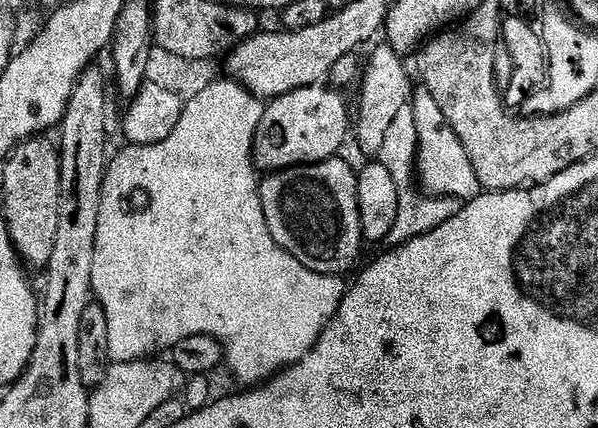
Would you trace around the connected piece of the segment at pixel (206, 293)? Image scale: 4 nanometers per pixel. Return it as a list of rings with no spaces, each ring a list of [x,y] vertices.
[[[220,77],[215,83],[212,83],[208,89],[203,90],[197,96],[191,96],[190,102],[185,106],[182,117],[178,121],[178,125],[174,125],[174,133],[170,133],[170,137],[166,137],[166,141],[158,141],[154,145],[142,145],[141,147],[125,146],[125,151],[120,151],[116,156],[111,156],[110,162],[107,164],[104,173],[104,184],[102,185],[102,201],[100,202],[100,212],[98,213],[98,237],[94,245],[94,273],[92,274],[92,294],[95,302],[100,302],[100,307],[104,310],[104,323],[108,326],[108,355],[112,358],[113,364],[118,363],[135,363],[137,361],[147,360],[149,357],[156,357],[159,351],[171,352],[182,341],[186,341],[186,337],[194,337],[195,335],[209,335],[214,337],[224,347],[224,363],[229,367],[238,378],[244,382],[244,385],[259,385],[272,376],[278,374],[279,371],[286,367],[292,367],[299,359],[304,359],[306,353],[312,351],[312,346],[320,340],[320,335],[328,328],[328,322],[336,316],[337,309],[340,308],[340,302],[344,300],[346,290],[345,280],[339,275],[323,275],[314,269],[310,269],[306,265],[302,265],[302,261],[298,261],[286,249],[282,249],[282,245],[278,245],[278,241],[274,241],[274,237],[270,233],[270,225],[266,225],[266,213],[262,209],[262,201],[260,200],[261,180],[258,178],[258,168],[252,157],[252,146],[256,140],[256,130],[264,116],[265,100],[259,99],[256,95],[249,93],[245,87],[236,82],[231,77]]]

